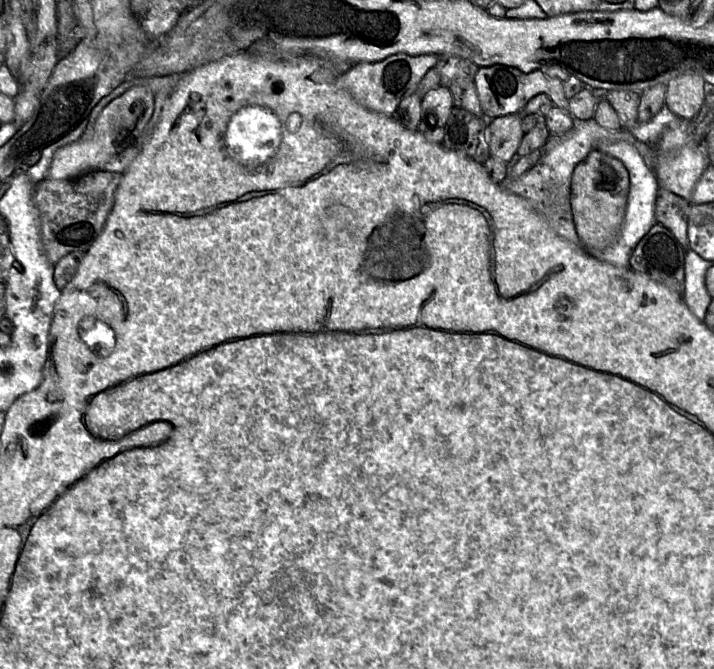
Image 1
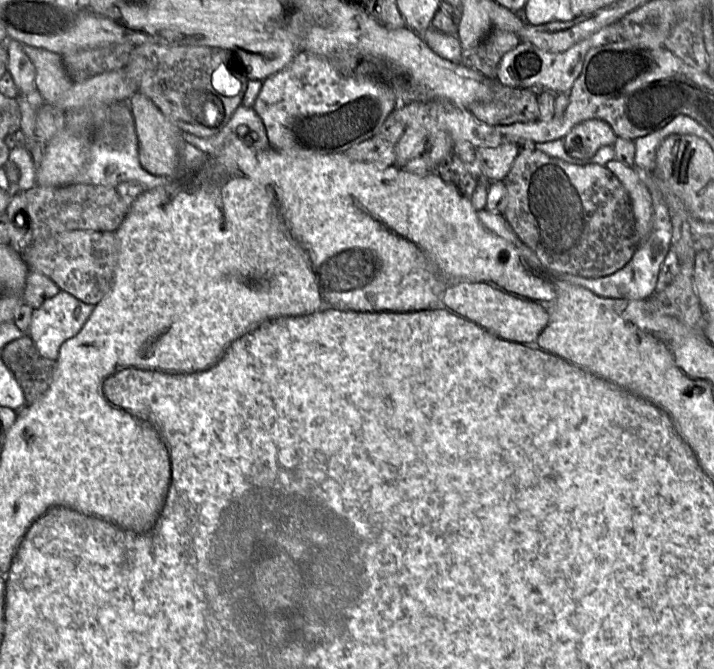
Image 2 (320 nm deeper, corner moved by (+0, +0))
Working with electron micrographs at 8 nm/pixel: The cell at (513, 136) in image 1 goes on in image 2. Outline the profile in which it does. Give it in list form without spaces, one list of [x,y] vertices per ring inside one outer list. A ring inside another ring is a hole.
[[[515,143],[477,149],[481,170],[490,182],[503,181],[519,154]]]

